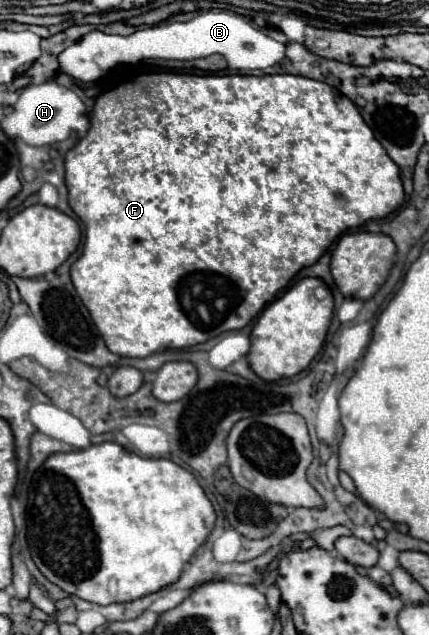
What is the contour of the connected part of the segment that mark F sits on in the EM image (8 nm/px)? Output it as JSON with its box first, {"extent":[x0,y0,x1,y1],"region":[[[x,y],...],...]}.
{"extent":[65,73,405,357],"region":[[[145,73],[139,75],[133,83],[125,83],[119,85],[107,93],[103,93],[91,113],[91,127],[87,131],[87,135],[65,155],[65,183],[69,189],[69,205],[75,211],[75,215],[83,221],[85,225],[85,245],[83,245],[83,255],[71,265],[71,281],[83,301],[83,305],[89,309],[91,319],[95,321],[95,327],[99,329],[101,337],[105,339],[107,347],[111,349],[111,353],[117,353],[121,357],[149,357],[151,353],[159,351],[159,349],[183,349],[183,347],[193,347],[199,343],[205,343],[225,331],[235,331],[235,329],[243,329],[253,317],[257,317],[257,313],[263,311],[265,305],[269,305],[275,295],[285,289],[291,279],[303,269],[309,267],[313,263],[319,261],[319,257],[329,249],[329,245],[339,239],[345,231],[361,227],[363,223],[371,221],[371,219],[383,219],[389,213],[393,213],[397,207],[403,205],[405,199],[405,191],[403,191],[403,183],[399,177],[399,167],[391,161],[391,157],[387,155],[387,151],[383,149],[383,145],[375,139],[375,135],[371,133],[369,125],[363,121],[359,109],[355,107],[353,101],[349,101],[345,95],[341,95],[335,87],[315,81],[315,79],[307,79],[307,77],[299,77],[299,75],[263,75],[263,77],[253,77],[253,75],[189,75],[189,73]]]}

